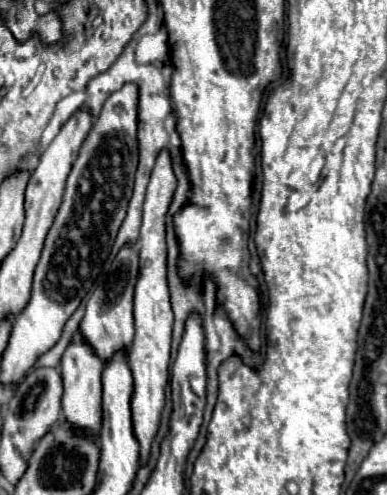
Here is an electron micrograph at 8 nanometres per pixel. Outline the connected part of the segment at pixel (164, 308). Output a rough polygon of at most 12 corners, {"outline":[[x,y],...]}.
{"outline":[[160,150],[144,202],[128,352],[146,464],[168,384],[166,214],[178,180]]}

